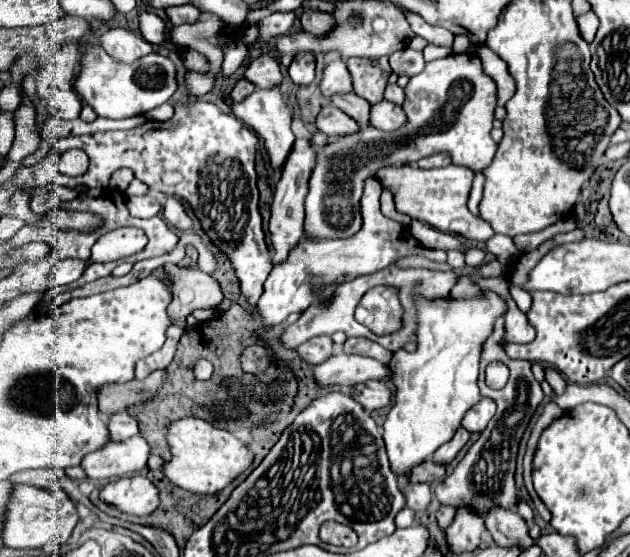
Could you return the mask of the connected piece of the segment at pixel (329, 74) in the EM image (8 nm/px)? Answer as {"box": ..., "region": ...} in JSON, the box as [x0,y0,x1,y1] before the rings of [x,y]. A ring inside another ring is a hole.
{"box":[320,60,352,96],"region":[[[332,60],[326,62],[322,80],[320,80],[320,92],[324,96],[334,96],[334,94],[346,94],[352,92],[352,82],[350,74],[346,70],[346,64],[342,60]]]}

